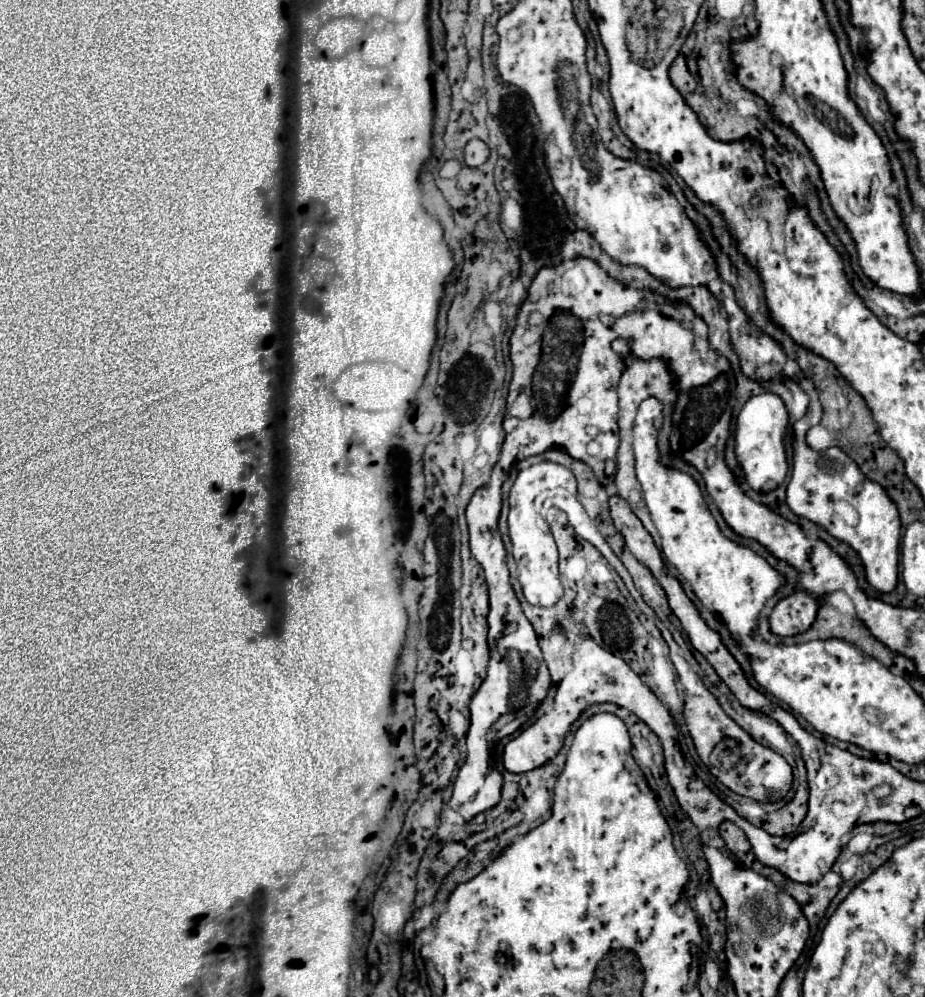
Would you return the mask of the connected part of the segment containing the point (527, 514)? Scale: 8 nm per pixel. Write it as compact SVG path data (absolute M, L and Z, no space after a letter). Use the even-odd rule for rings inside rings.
M511 498L511 512L507 519L509 536L513 542L513 558L519 568L519 582L523 586L523 594L527 600L549 600L551 592L563 592L559 582L557 568L557 544L549 530L547 520L541 520L541 514L533 510L529 504L521 504Z

